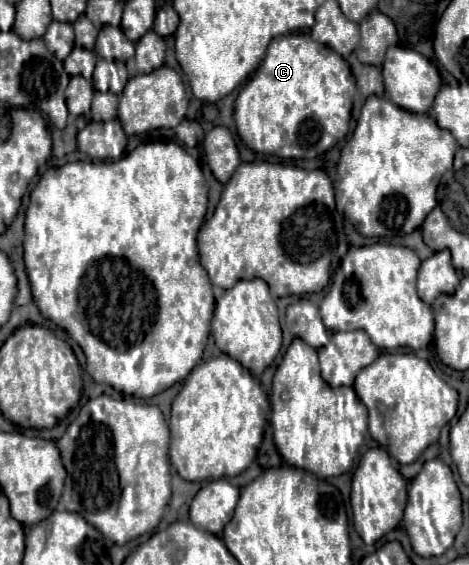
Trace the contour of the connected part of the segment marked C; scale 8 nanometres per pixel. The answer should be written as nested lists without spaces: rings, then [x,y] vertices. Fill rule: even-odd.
[[[299,31],[289,33],[289,36],[277,36],[271,40],[257,74],[241,88],[235,100],[235,126],[241,140],[259,154],[275,154],[279,158],[315,158],[347,136],[353,94],[355,78],[349,64],[345,64],[335,50]]]

